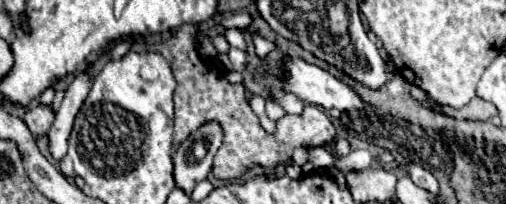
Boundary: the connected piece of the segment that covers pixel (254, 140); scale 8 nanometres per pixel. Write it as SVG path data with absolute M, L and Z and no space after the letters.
M184 25L176 31L176 35L168 41L162 41L158 45L132 45L132 51L158 51L166 57L172 71L180 71L182 75L174 75L178 81L176 93L174 93L174 145L184 141L192 131L196 131L204 123L218 123L224 131L224 147L214 157L212 175L216 179L232 181L244 175L248 169L260 165L266 169L274 169L276 165L286 165L292 157L292 151L296 147L322 147L334 143L334 125L330 123L328 115L318 109L316 105L306 105L300 115L284 115L276 121L276 131L268 133L260 125L260 119L250 109L244 87L232 85L228 81L220 81L220 73L216 69L210 69L206 61L198 55L198 49L194 45L196 29L192 25Z

